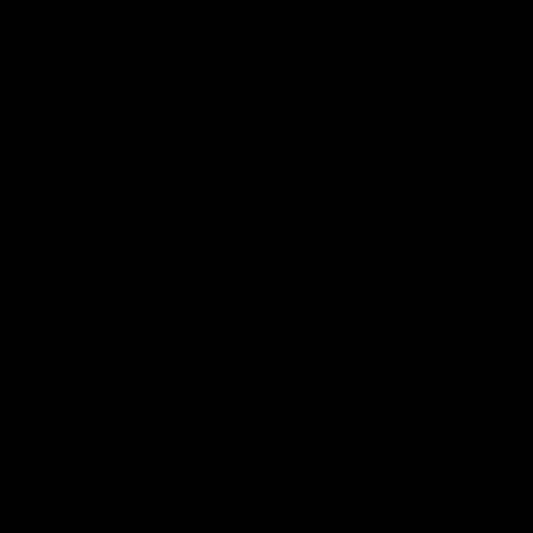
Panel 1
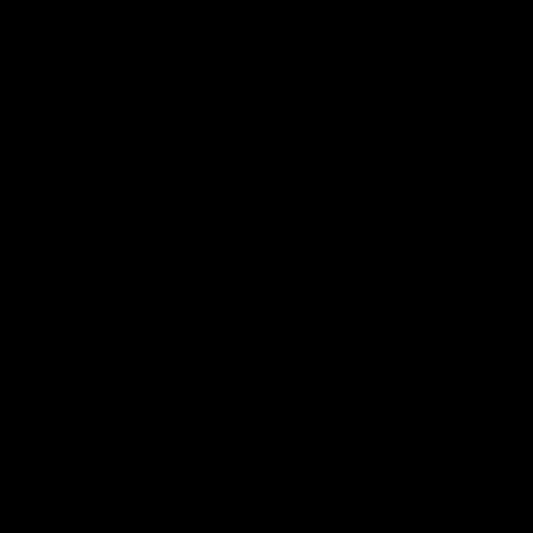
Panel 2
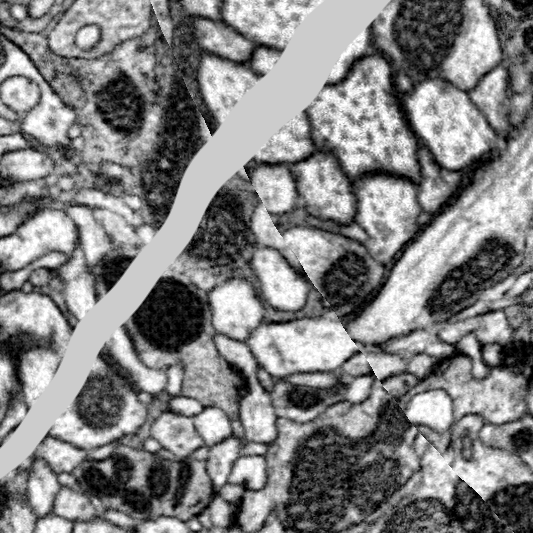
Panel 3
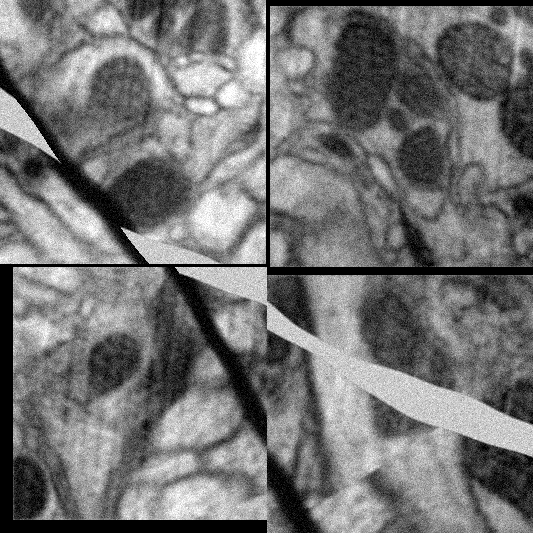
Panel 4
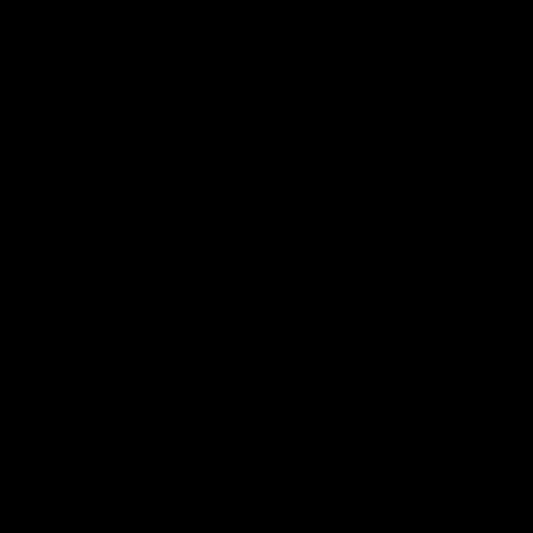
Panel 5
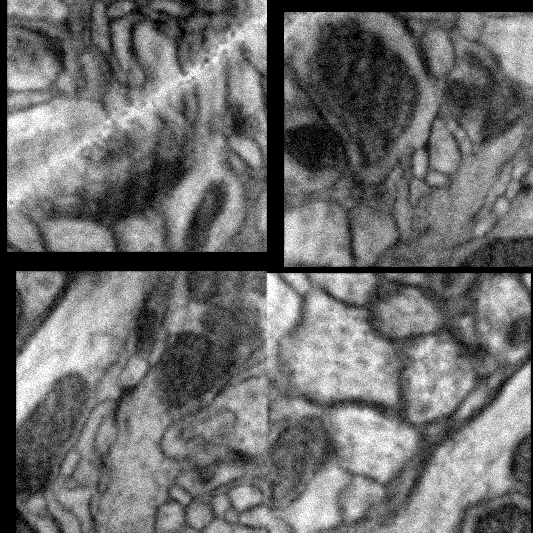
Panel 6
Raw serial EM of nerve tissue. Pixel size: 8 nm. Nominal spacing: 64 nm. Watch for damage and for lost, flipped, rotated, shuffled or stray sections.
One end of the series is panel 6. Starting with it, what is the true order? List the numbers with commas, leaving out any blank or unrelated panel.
6, 4, 3

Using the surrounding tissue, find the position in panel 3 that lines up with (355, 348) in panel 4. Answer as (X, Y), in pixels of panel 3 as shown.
(427, 275)

